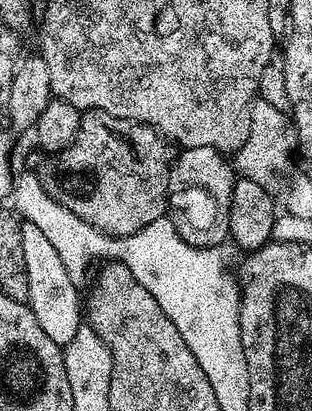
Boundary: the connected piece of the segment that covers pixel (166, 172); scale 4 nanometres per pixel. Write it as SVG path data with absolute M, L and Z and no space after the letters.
M101 109L81 114L78 135L55 156L54 165L40 171L43 189L68 211L110 237L125 237L163 216L168 210L168 189L175 183L177 150L156 130Z

